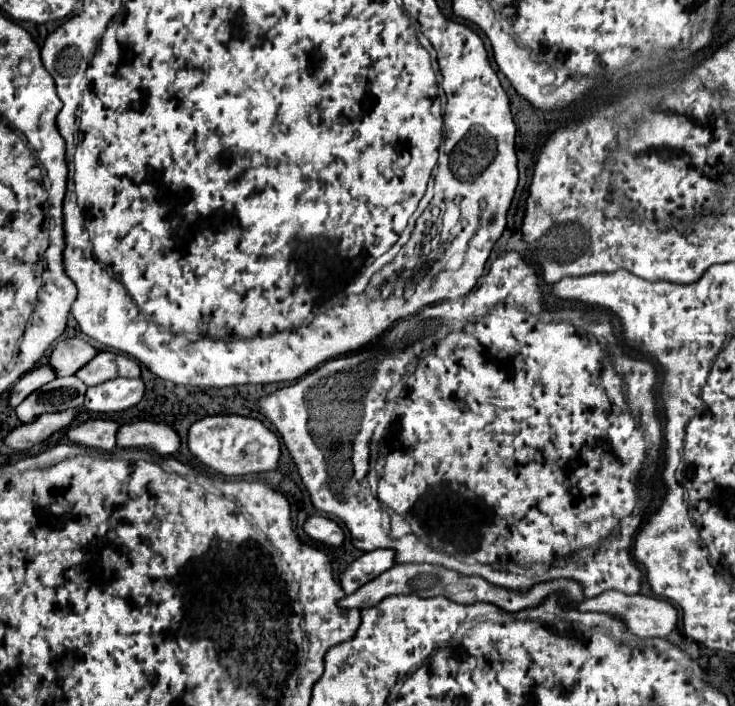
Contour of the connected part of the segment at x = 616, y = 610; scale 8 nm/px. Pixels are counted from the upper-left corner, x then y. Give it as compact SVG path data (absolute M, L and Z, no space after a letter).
M603 592L595 598L585 598L583 602L577 604L579 612L603 612L603 614L611 614L615 618L619 618L621 622L625 622L627 632L635 634L637 638L651 638L651 636L659 636L665 638L669 636L675 626L677 626L677 610L667 602L667 600L659 600L653 596L643 596L643 594L623 594L623 592Z

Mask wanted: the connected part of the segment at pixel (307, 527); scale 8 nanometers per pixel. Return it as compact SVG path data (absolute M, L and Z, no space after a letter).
M309 516L303 524L303 530L307 532L309 538L327 544L327 546L341 546L345 540L345 534L341 526L327 516Z

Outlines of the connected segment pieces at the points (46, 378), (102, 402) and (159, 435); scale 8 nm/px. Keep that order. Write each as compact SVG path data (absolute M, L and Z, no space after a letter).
M41 364L41 366L37 366L35 370L27 372L23 378L19 378L19 380L13 384L13 388L11 388L11 392L9 392L9 406L11 406L11 408L19 406L31 392L35 392L39 386L43 386L43 384L55 380L55 378L57 378L57 376L55 376L55 372L51 370L49 364Z
M115 378L115 382L103 382L103 386L91 386L85 392L85 408L91 412L111 414L135 406L143 398L143 382L131 378Z
M133 422L117 430L117 446L121 448L149 448L161 456L171 456L179 450L179 436L167 424Z

